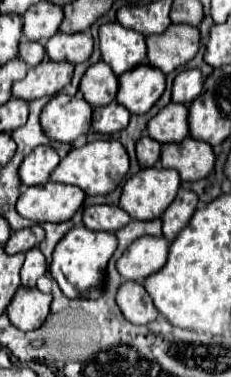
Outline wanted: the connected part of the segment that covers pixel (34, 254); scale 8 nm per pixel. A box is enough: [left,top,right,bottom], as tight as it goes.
[22,247,46,287]

